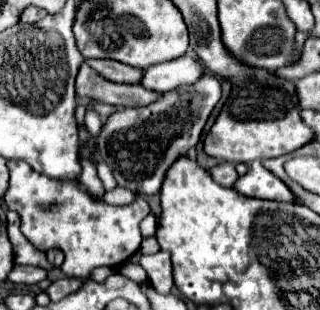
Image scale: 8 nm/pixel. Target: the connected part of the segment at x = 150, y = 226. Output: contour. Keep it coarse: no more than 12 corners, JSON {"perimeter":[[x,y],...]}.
{"perimeter":[[151,212],[140,223],[144,238],[155,234],[157,220]]}

